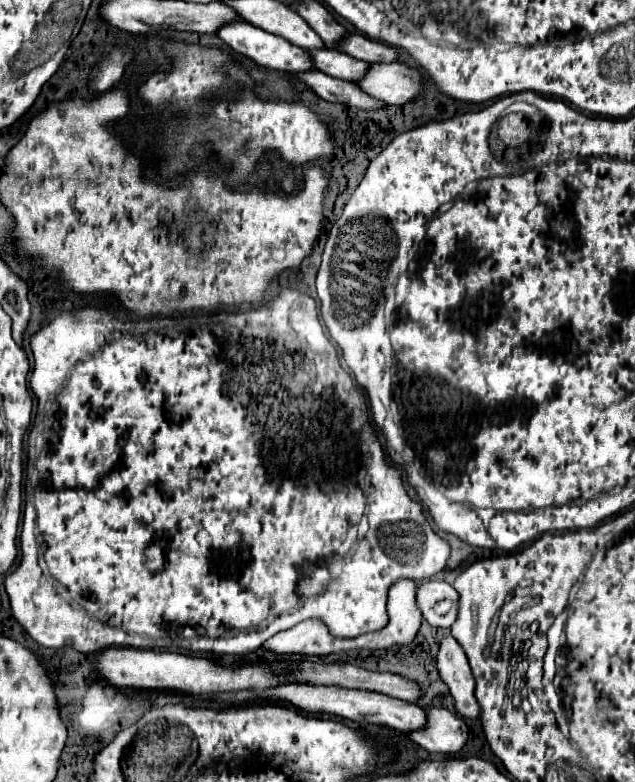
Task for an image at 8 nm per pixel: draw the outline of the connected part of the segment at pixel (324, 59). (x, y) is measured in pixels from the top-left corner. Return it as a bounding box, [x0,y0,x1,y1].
[309,50,371,82]

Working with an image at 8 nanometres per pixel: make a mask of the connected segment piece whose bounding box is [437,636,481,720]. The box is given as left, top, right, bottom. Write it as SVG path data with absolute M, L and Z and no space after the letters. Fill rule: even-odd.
M447 636L441 640L437 668L443 682L451 690L457 714L461 718L477 720L481 714L481 708L475 700L475 678L471 674L463 648L457 644L453 636Z

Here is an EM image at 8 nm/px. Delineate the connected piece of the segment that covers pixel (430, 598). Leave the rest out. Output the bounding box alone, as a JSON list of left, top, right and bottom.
[417,582,459,628]

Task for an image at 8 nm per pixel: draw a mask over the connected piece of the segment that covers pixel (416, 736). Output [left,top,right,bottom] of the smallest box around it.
[411,708,469,754]

